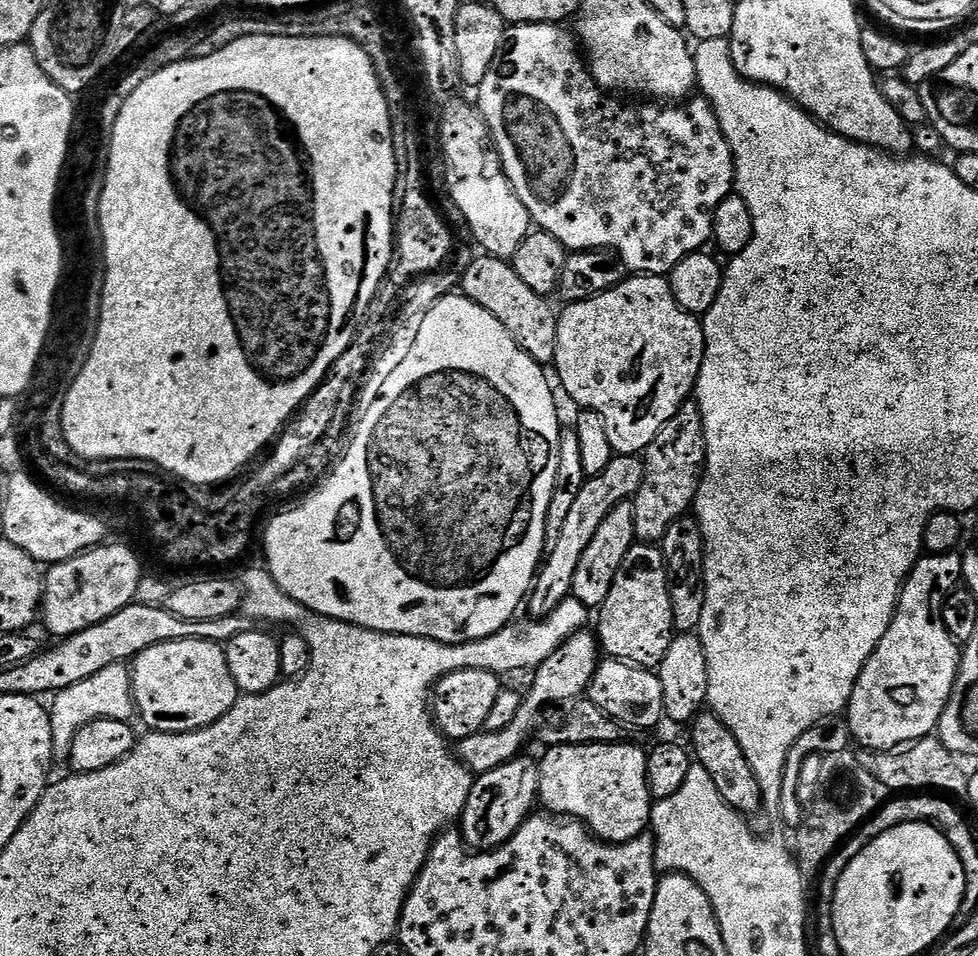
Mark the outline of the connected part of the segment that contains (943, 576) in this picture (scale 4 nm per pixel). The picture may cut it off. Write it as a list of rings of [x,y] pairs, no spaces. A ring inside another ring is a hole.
[[[959,551],[921,555],[904,581],[894,618],[882,642],[870,654],[848,700],[848,731],[861,749],[895,750],[937,731],[962,655],[961,645],[946,630],[940,613],[945,595],[954,584],[952,576],[960,576],[960,558]]]

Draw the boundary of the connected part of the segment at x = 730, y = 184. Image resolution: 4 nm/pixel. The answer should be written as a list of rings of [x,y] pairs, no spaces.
[[[541,22],[538,24],[517,24],[504,29],[502,46],[490,62],[490,70],[486,70],[486,78],[478,85],[480,104],[478,112],[482,117],[483,127],[486,129],[498,163],[504,169],[506,178],[514,190],[514,194],[526,206],[528,216],[539,231],[554,234],[558,242],[569,253],[591,252],[593,250],[607,250],[615,252],[620,257],[620,263],[632,274],[645,276],[664,276],[671,273],[682,258],[692,252],[701,251],[704,243],[712,240],[712,215],[714,210],[726,197],[733,195],[736,167],[732,161],[730,142],[722,134],[722,126],[718,122],[716,112],[703,98],[688,98],[683,102],[636,102],[640,104],[623,104],[623,99],[609,94],[605,89],[596,85],[596,79],[578,47],[578,40],[571,31],[560,28],[556,22]]]

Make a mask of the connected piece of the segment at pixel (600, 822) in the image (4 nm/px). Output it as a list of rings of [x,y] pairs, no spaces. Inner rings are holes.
[[[632,742],[619,744],[557,744],[549,747],[540,765],[541,805],[545,804],[549,813],[557,816],[570,816],[581,820],[593,836],[608,844],[625,844],[634,838],[645,835],[652,822],[653,798],[646,778],[647,751],[635,748]]]

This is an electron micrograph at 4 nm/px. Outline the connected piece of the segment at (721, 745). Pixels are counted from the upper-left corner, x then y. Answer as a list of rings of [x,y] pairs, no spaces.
[[[711,710],[701,711],[700,715],[691,721],[691,728],[690,751],[699,771],[701,768],[708,775],[708,780],[712,783],[709,785],[724,799],[726,806],[730,806],[736,812],[749,814],[748,812],[758,811],[766,803],[766,797],[764,791],[758,786],[758,778],[746,754],[742,754],[742,746],[738,738],[734,738],[732,731]]]

